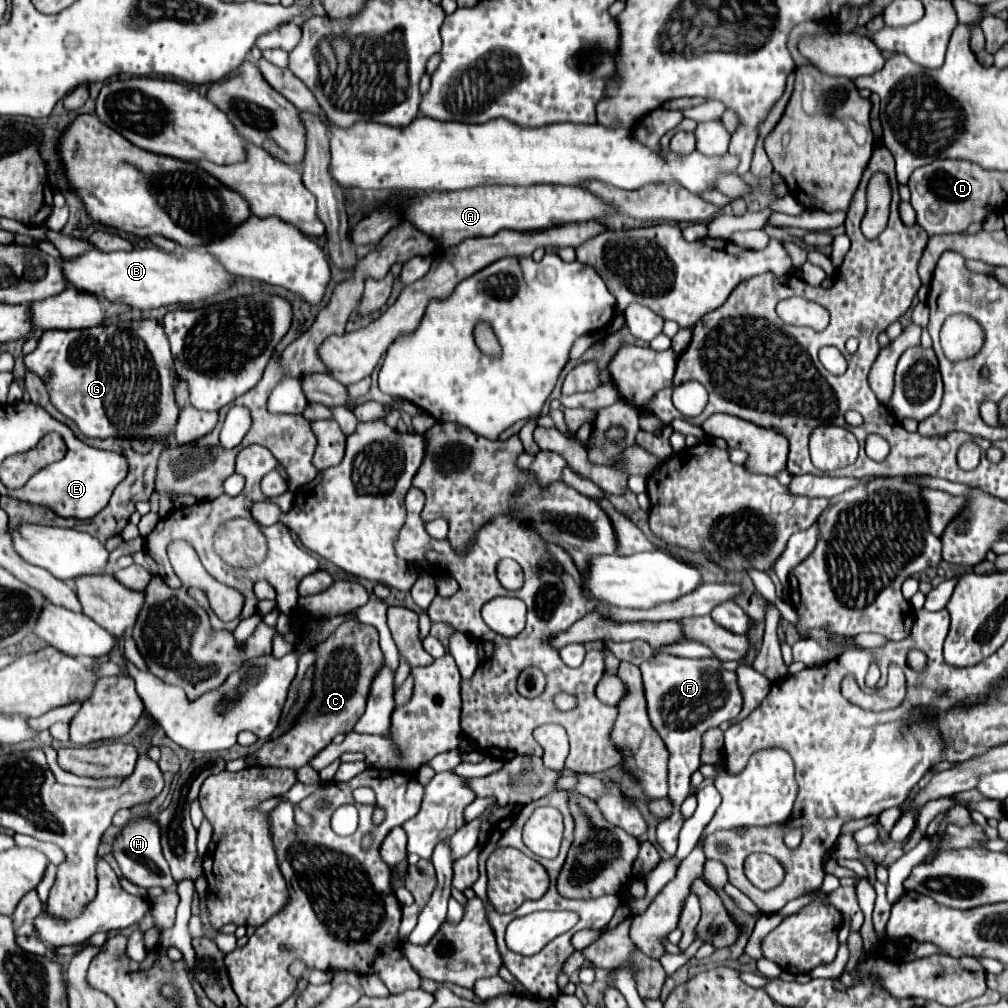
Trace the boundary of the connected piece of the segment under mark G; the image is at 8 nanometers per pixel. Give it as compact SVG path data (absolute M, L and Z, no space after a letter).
M156 319L118 321L118 323L96 325L96 327L88 327L88 329L72 329L72 331L44 331L44 335L38 341L36 351L26 355L24 363L26 363L26 369L34 371L40 379L44 379L54 407L60 413L64 413L68 419L72 419L78 425L78 429L88 437L100 437L100 439L106 439L110 435L112 437L168 437L168 435L174 433L174 425L176 425L176 419L178 419L178 405L174 401L174 385L178 383L178 375L174 371L174 359L172 359L172 353L170 353L166 333Z

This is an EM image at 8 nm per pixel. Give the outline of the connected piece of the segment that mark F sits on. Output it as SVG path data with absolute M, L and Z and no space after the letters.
M654 655L640 665L644 677L644 695L648 705L648 717L652 727L662 737L668 753L668 797L674 803L670 819L658 823L656 841L664 851L664 857L674 857L678 847L678 833L684 823L680 815L680 803L688 797L690 775L702 765L700 763L700 739L706 729L720 727L722 723L734 721L742 711L742 693L734 671L726 671L718 657L712 659L682 659L674 655Z

